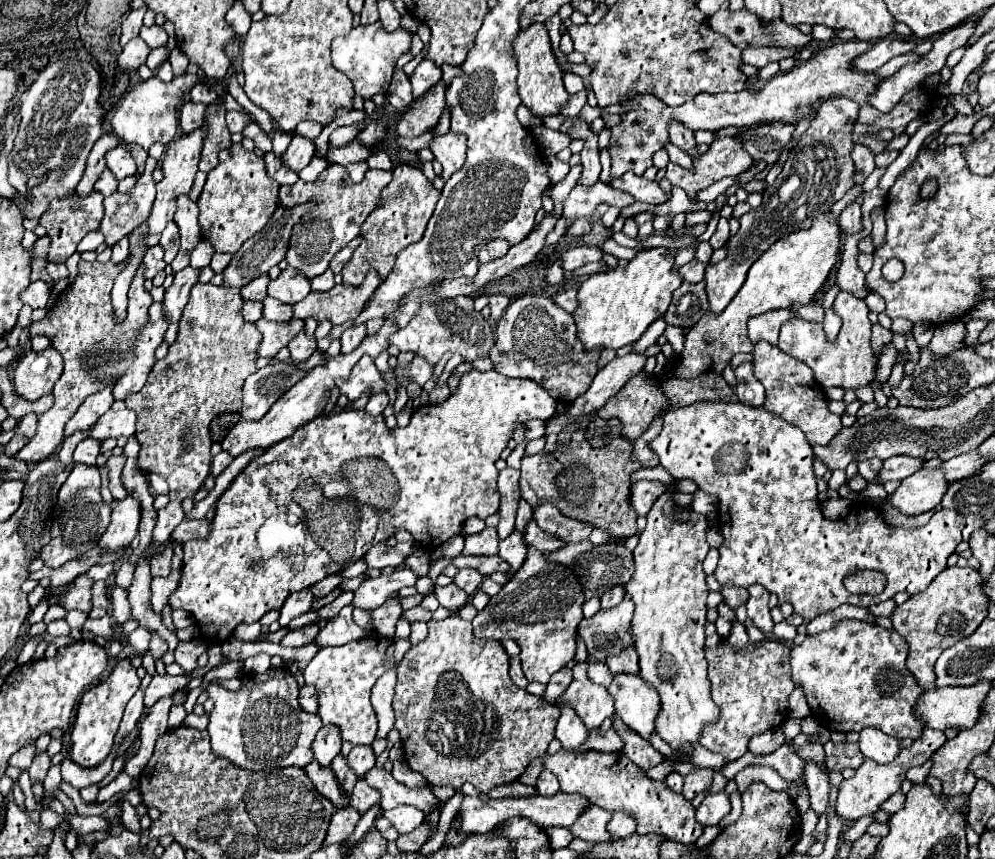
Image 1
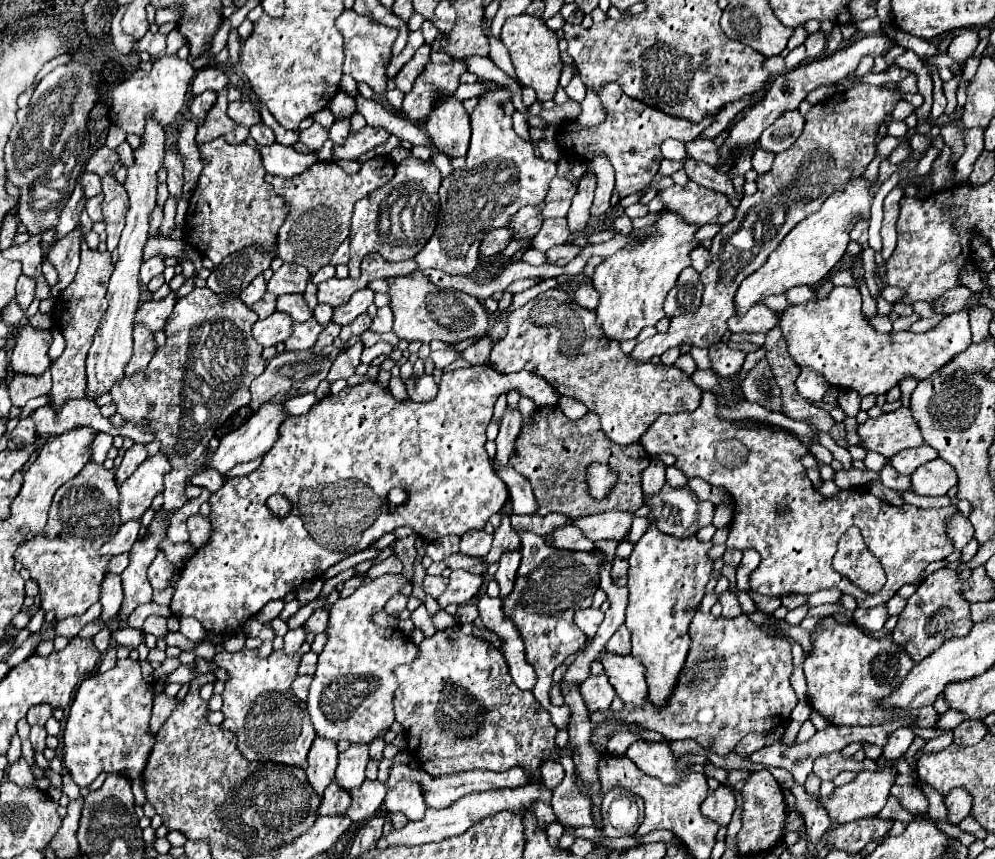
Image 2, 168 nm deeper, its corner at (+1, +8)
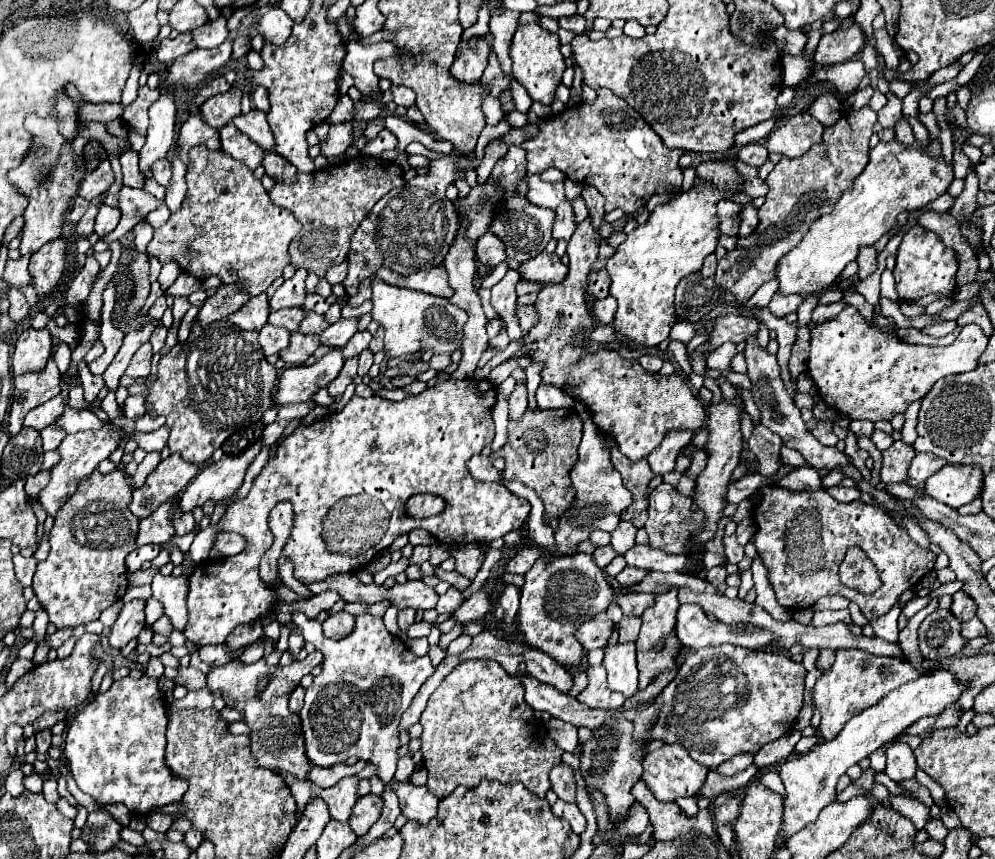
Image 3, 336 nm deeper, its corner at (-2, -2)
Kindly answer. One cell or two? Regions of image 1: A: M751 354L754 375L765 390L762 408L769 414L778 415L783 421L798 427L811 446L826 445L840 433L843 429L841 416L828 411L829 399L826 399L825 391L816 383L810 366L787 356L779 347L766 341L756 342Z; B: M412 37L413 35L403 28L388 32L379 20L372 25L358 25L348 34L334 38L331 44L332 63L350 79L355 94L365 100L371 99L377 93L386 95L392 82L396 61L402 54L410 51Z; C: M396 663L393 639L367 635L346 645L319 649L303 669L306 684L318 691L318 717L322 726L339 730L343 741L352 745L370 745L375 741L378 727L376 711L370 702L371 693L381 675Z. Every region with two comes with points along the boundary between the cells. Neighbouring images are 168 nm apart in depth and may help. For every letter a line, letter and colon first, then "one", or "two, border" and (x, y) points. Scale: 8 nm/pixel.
A: one
B: one
C: one

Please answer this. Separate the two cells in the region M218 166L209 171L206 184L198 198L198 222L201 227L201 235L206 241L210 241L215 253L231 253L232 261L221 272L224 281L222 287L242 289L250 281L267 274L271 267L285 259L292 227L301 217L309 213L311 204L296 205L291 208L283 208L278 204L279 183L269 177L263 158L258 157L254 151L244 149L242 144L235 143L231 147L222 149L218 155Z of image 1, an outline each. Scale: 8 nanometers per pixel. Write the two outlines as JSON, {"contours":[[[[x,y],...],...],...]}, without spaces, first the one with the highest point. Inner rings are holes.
{"contours":[[[[235,143],[222,149],[218,166],[209,171],[198,198],[201,235],[210,241],[215,253],[236,253],[241,245],[265,229],[279,207],[279,183],[269,177],[263,158]]],[[[303,204],[291,208],[277,207],[269,224],[266,224],[265,229],[262,229],[261,232],[256,233],[250,240],[244,242],[241,247],[236,250],[236,253],[232,254],[232,261],[230,261],[230,264],[227,265],[228,267],[221,272],[224,281],[220,286],[237,290],[242,289],[242,287],[248,285],[253,279],[267,274],[271,267],[278,266],[278,263],[280,263],[282,259],[285,259],[293,225],[297,223],[297,221],[300,221],[304,214],[309,213],[311,206],[311,204]]]]}

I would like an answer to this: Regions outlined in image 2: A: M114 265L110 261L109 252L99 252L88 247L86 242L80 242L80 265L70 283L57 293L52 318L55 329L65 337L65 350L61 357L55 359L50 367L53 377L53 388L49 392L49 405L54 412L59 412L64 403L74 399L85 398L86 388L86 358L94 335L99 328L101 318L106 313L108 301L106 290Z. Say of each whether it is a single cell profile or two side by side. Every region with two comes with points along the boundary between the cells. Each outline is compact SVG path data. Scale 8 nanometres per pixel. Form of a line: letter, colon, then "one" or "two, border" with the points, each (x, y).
A: one

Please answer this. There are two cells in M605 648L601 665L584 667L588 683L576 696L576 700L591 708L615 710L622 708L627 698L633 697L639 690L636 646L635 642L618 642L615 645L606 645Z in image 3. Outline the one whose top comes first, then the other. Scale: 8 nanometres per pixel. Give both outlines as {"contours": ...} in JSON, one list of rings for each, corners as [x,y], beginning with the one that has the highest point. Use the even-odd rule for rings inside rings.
{"contours":[[[[635,642],[606,645],[602,665],[607,671],[608,688],[627,698],[633,697],[639,688]]],[[[602,664],[593,667],[586,665],[584,670],[588,683],[585,689],[576,696],[577,701],[585,706],[602,710],[615,710],[623,707],[627,697],[608,688],[607,671]]]]}

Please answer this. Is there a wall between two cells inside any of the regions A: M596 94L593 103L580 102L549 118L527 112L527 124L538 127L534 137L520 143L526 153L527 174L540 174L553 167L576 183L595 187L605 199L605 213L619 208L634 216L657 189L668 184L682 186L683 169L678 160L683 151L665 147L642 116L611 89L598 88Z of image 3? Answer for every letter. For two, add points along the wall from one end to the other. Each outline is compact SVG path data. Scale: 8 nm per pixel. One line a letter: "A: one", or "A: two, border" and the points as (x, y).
A: one

